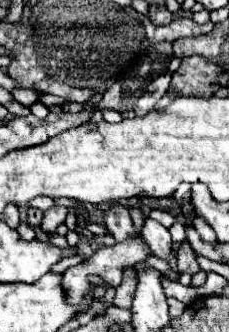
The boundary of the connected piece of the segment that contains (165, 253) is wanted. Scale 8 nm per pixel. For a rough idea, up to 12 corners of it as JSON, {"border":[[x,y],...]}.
{"border":[[155,220],[145,222],[143,238],[149,242],[153,256],[171,262],[175,282],[179,270],[171,258],[171,234]]}

